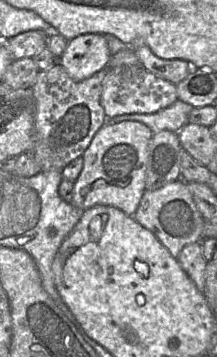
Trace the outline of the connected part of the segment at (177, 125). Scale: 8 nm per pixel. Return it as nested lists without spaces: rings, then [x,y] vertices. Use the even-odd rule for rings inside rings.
[[[177,99],[170,106],[151,114],[123,114],[107,119],[106,122],[118,123],[132,120],[147,125],[153,133],[161,130],[169,130],[178,133],[184,125],[189,123],[189,115],[193,106]]]

